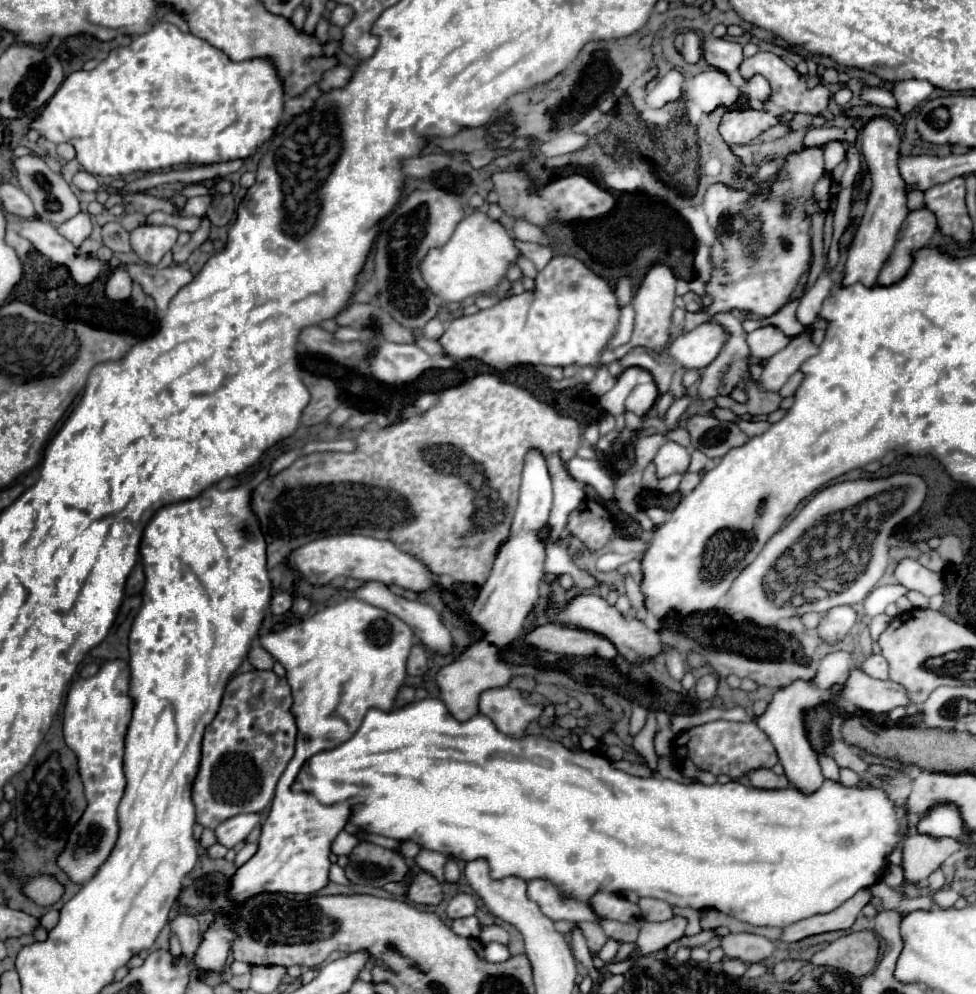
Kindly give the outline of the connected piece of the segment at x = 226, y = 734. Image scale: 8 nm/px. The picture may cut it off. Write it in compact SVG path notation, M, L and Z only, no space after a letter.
M250 671L236 675L228 681L220 711L204 731L202 761L192 785L196 821L202 827L216 829L224 819L236 817L240 813L260 813L270 805L276 783L294 755L296 723L294 715L290 713L290 705L292 705L290 687L286 679L274 675L274 671Z

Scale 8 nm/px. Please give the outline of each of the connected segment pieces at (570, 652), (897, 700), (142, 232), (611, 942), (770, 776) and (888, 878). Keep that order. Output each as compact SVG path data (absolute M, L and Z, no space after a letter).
M546 623L532 627L524 633L522 645L532 647L534 651L550 651L562 657L574 657L574 659L586 659L592 655L612 659L616 657L614 645L592 633L592 631L580 631L580 629L568 629L560 623Z
M854 669L850 673L846 687L840 691L840 697L852 701L866 713L888 713L894 707L908 705L908 693L904 687L900 687L900 683L872 679L860 669Z
M140 225L130 233L134 253L150 265L156 265L176 245L176 239L178 231L166 225Z
M608 939L608 943L602 947L602 951L600 951L600 957L604 959L604 961L612 961L614 959L614 955L618 953L618 949L620 949L620 941L616 941L616 939Z
M758 769L750 773L750 785L756 789L780 789L780 787L788 787L788 779L768 769Z
M888 865L888 869L882 875L882 881L886 885L890 885L890 887L900 887L902 885L902 879L904 879L902 877L902 869L896 867L896 865Z

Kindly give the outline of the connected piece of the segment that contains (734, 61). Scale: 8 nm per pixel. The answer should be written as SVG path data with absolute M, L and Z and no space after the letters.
M706 39L704 41L704 59L712 67L720 67L720 71L728 71L732 75L738 71L742 63L742 45L732 43L728 39Z

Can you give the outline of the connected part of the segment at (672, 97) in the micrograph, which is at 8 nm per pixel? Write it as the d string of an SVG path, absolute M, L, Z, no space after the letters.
M668 71L656 83L656 87L650 91L650 95L646 97L646 105L658 109L658 107L662 107L668 101L678 101L682 97L684 81L686 81L686 77L682 77L678 71Z

